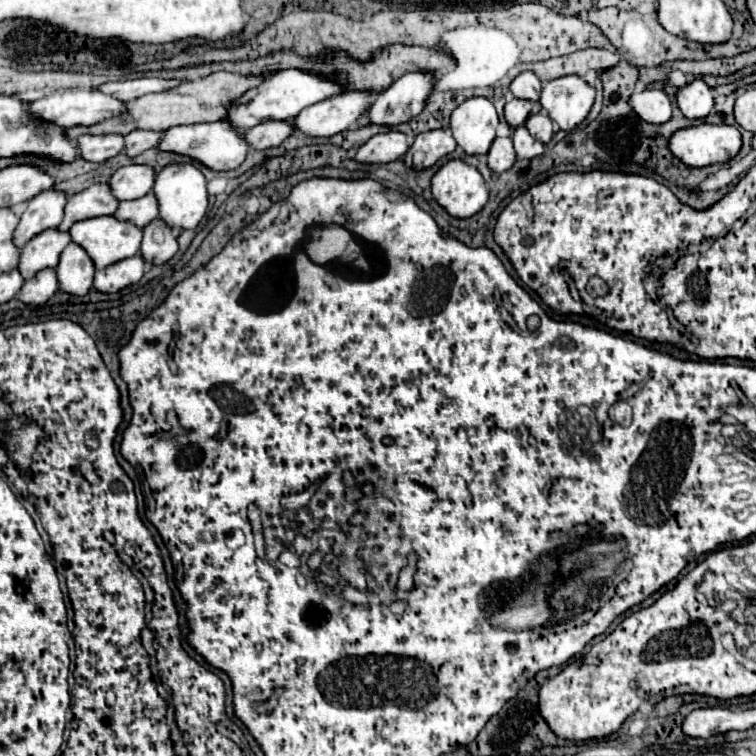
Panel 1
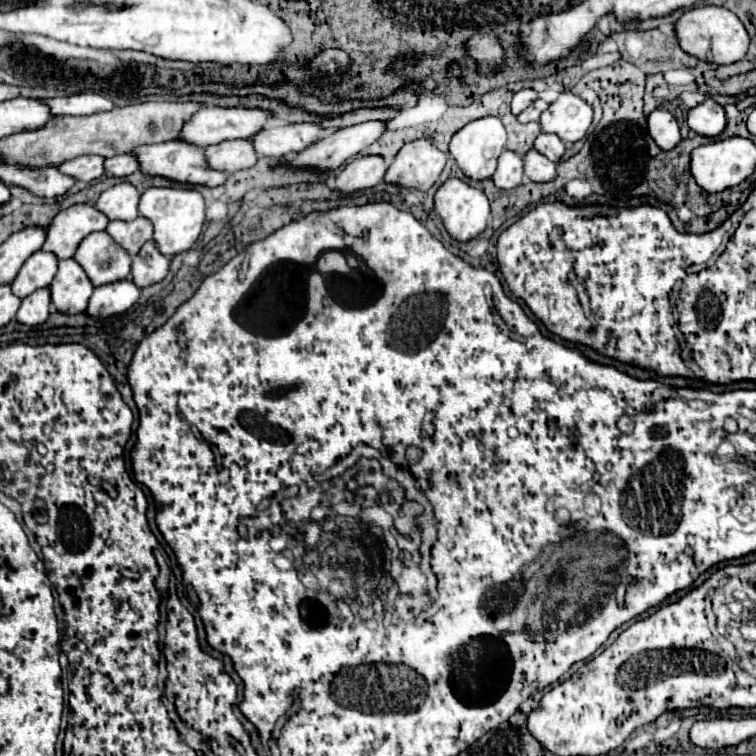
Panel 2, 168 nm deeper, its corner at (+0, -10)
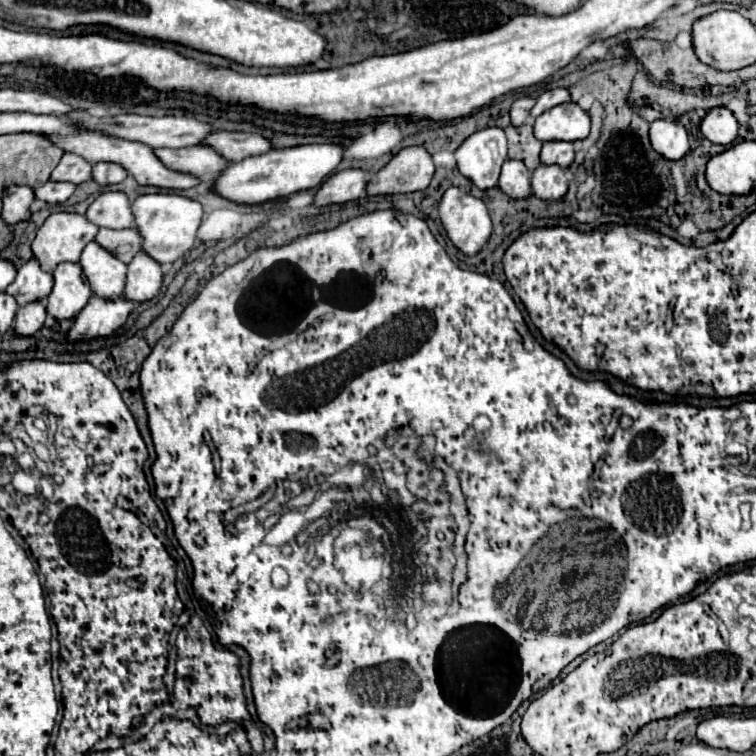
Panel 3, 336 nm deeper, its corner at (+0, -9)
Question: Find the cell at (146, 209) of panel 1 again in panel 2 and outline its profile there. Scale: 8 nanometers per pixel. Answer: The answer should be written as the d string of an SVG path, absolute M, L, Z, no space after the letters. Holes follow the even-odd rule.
M138 216L136 220L130 222L122 222L122 220L112 220L106 228L106 232L122 246L126 248L132 256L138 254L138 250L142 248L144 242L152 240L154 228L152 222L144 216Z

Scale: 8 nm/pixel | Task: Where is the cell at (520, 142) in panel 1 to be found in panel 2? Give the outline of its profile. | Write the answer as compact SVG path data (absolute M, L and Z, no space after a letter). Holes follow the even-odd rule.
M528 150L524 156L524 174L532 182L550 182L556 178L556 164L542 156L538 150Z

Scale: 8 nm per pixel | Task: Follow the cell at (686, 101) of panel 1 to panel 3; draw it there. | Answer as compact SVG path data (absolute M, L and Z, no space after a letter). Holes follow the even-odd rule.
M714 107L702 119L702 135L716 145L730 145L738 137L738 121L726 107Z

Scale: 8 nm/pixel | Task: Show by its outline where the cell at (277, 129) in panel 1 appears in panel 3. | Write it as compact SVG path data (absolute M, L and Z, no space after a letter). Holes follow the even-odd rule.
M194 145L184 149L154 149L154 155L172 171L188 173L202 179L206 173L218 175L226 165L230 165L224 157L214 153L214 149L206 145Z

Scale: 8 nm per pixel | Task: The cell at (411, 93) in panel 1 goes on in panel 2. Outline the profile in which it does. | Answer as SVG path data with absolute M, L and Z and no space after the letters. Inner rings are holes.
M368 120L362 124L354 124L322 138L318 146L310 146L310 150L304 150L302 154L294 154L292 158L288 158L288 162L294 168L312 166L318 170L332 170L374 144L384 132L386 120Z

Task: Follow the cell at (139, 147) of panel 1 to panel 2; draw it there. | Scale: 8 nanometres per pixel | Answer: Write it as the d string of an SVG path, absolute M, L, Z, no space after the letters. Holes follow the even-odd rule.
M132 152L118 154L118 156L112 156L106 160L106 172L110 172L112 176L118 176L118 178L124 178L124 176L136 172L138 168L140 168L140 162Z

